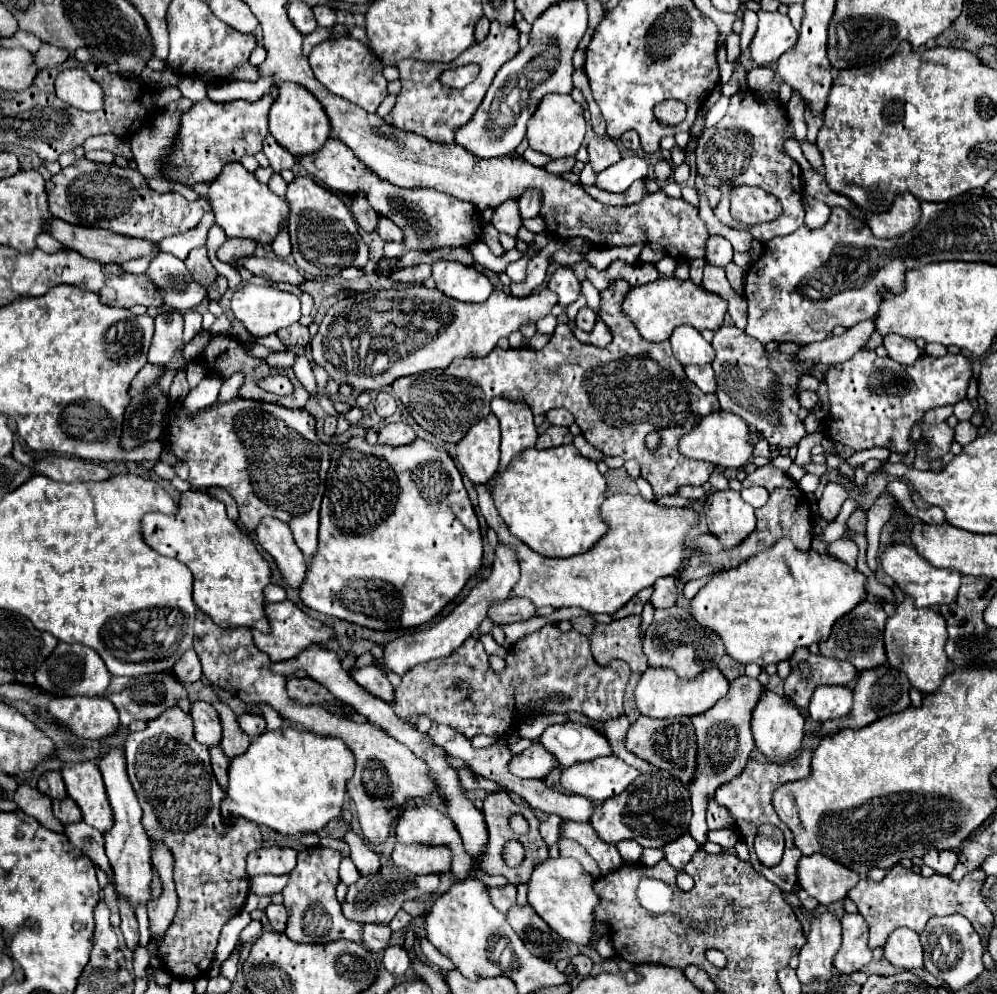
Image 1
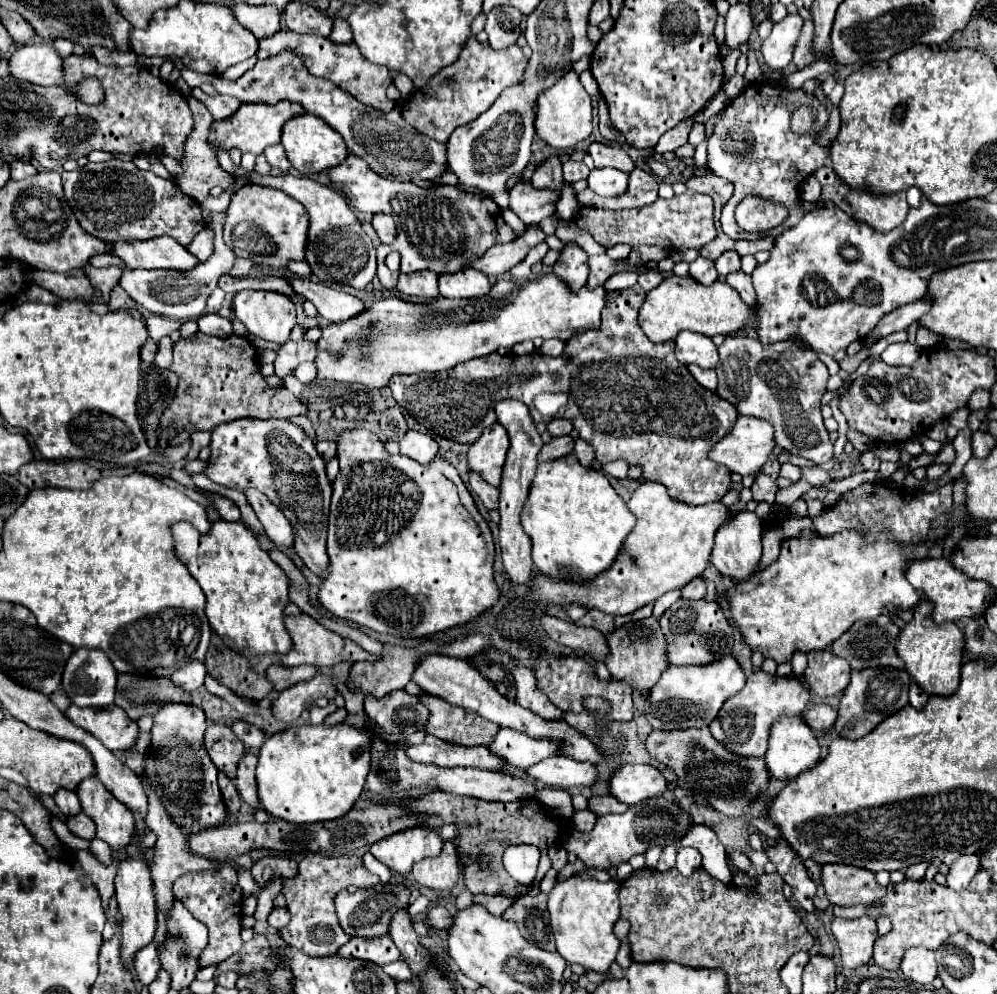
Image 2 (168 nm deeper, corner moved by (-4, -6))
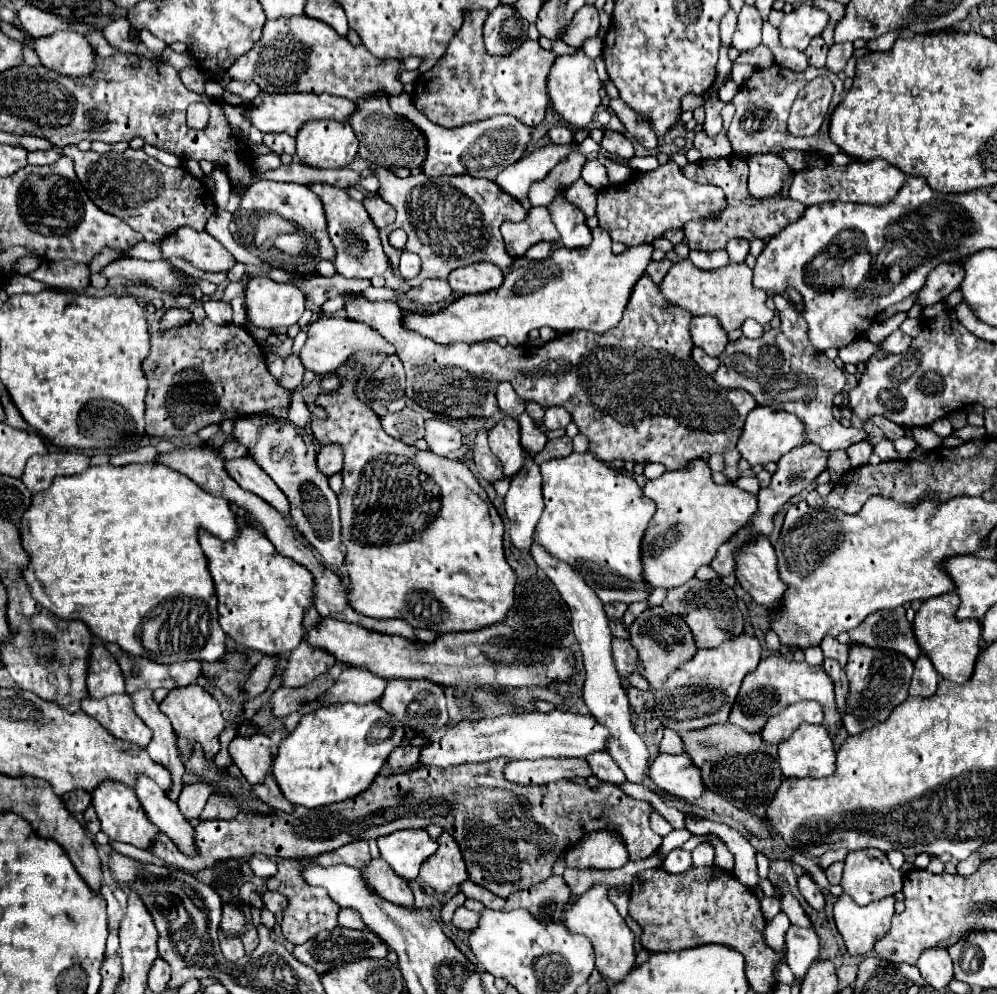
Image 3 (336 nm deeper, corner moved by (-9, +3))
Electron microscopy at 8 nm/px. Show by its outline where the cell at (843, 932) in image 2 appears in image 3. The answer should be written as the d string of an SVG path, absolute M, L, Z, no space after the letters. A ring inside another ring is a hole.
M847 894L839 896L833 908L833 916L851 956L867 956L875 942L881 940L885 932L889 932L891 918L895 914L893 906L893 896L871 902L869 906L855 904L855 900Z

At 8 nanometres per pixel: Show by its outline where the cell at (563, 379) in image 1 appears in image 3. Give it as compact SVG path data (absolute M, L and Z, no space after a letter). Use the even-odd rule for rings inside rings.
M643 276L625 308L623 320L609 330L607 334L593 332L567 332L557 336L551 342L541 346L523 344L523 346L499 346L495 340L479 342L479 344L435 344L433 340L409 332L403 328L403 310L395 302L369 302L357 294L357 298L347 300L345 306L347 318L355 322L365 322L375 332L379 332L385 340L389 340L397 356L401 358L407 374L405 394L415 400L419 406L447 414L451 418L489 418L497 412L495 388L501 382L511 382L515 392L523 400L535 400L543 408L549 406L571 406L571 398L579 398L577 406L577 428L583 436L589 438L589 452L603 462L613 460L631 460L631 462L661 462L667 470L679 470L689 460L701 458L703 452L719 452L725 456L725 476L729 480L737 480L737 462L741 454L735 444L743 432L745 416L757 406L753 396L745 390L725 390L717 392L717 382L711 374L701 372L697 364L691 360L693 340L689 338L689 322L693 316L683 308L669 304L657 284ZM433 372L437 372L437 380L441 384L433 384ZM433 388L437 388L437 396L433 396ZM733 426L733 440L731 440Z

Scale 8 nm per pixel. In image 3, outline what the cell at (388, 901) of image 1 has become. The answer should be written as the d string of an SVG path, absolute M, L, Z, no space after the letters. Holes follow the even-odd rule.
M341 908L341 912L339 912L339 926L365 930L365 924L361 922L361 916L355 910L351 910L351 908Z

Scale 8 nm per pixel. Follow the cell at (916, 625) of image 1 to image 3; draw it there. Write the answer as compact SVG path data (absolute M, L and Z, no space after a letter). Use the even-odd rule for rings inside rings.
M955 592L937 596L937 598L929 598L921 604L921 608L915 616L915 622L913 622L913 630L915 630L921 650L931 658L937 672L945 680L961 684L961 682L967 682L975 670L975 662L977 662L979 650L981 650L979 648L981 622L979 620L963 620L963 622L957 620L955 618L957 608L959 608L959 596Z

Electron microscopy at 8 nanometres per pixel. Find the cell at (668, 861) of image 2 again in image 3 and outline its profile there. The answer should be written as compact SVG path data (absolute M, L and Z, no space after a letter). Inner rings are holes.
M677 848L677 850L671 850L663 862L663 868L669 872L669 874L683 874L687 872L689 868L693 866L693 860L691 860L691 852L685 852L683 848Z

